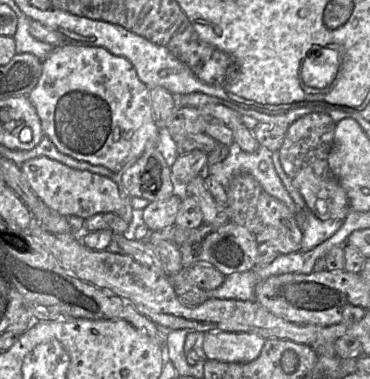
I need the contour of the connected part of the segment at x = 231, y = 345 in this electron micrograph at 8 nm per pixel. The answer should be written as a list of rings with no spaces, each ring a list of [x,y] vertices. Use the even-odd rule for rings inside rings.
[[[211,331],[203,334],[202,349],[208,360],[249,363],[258,358],[265,341],[254,333]]]

